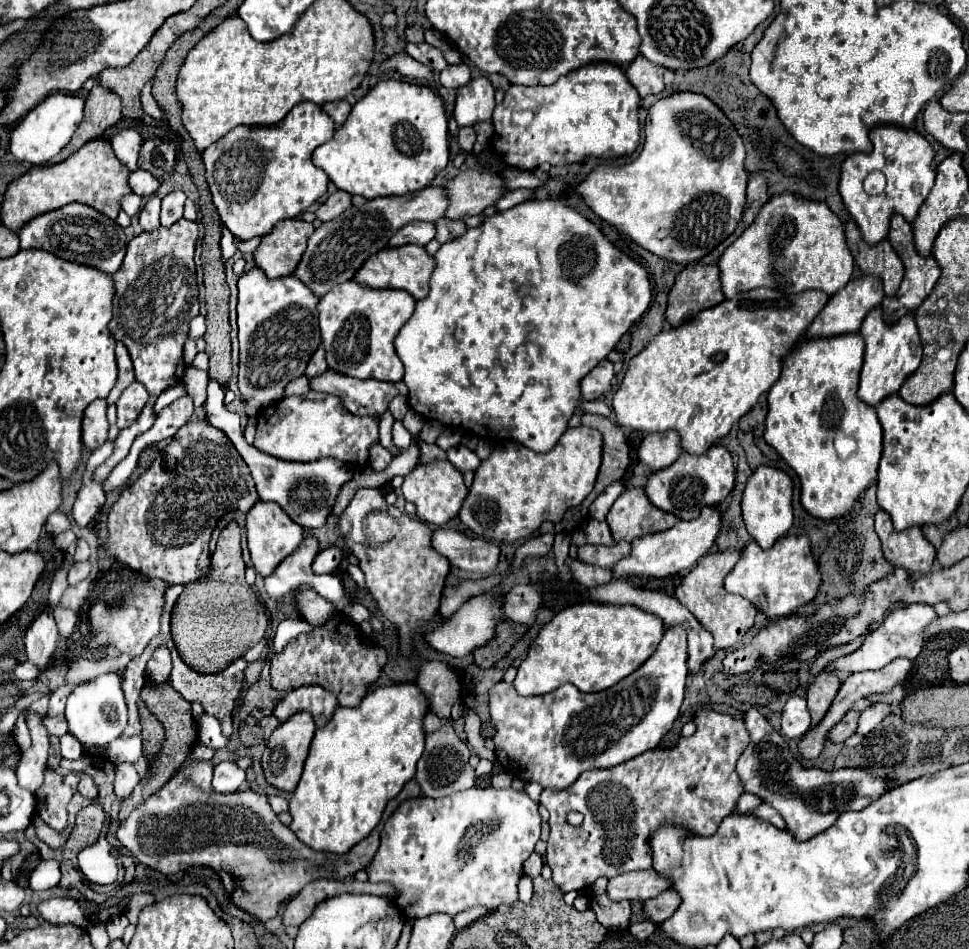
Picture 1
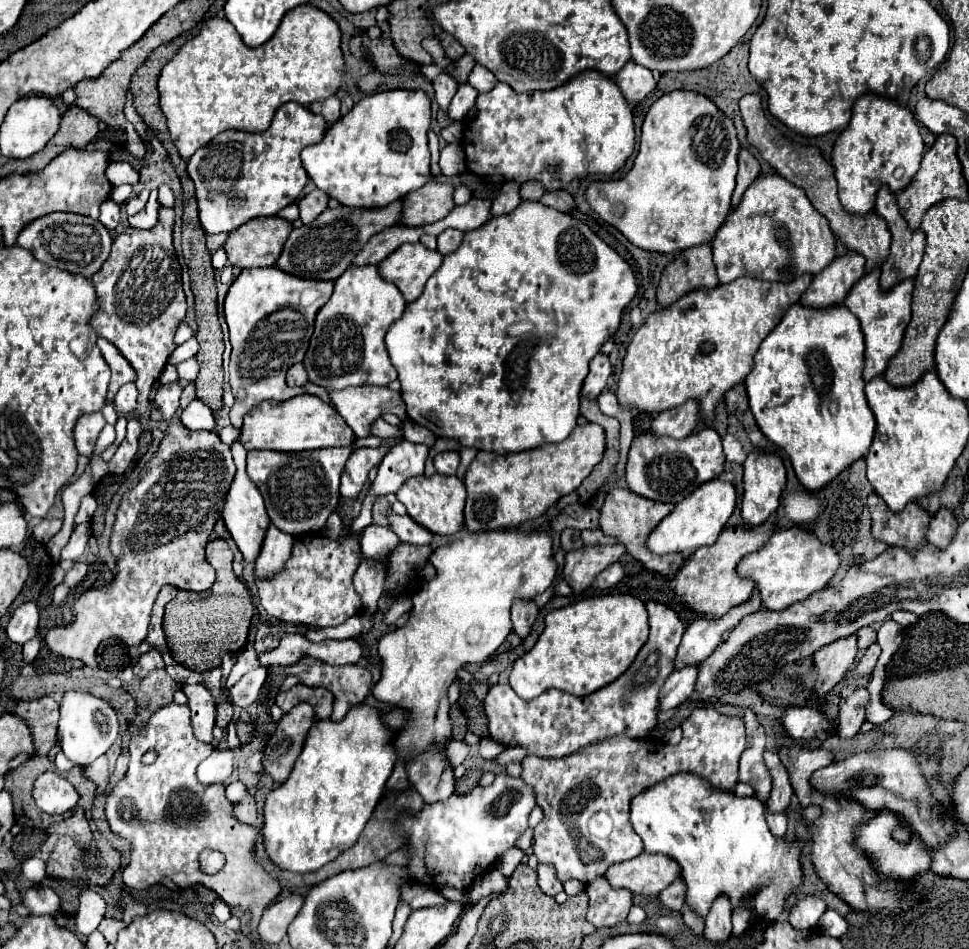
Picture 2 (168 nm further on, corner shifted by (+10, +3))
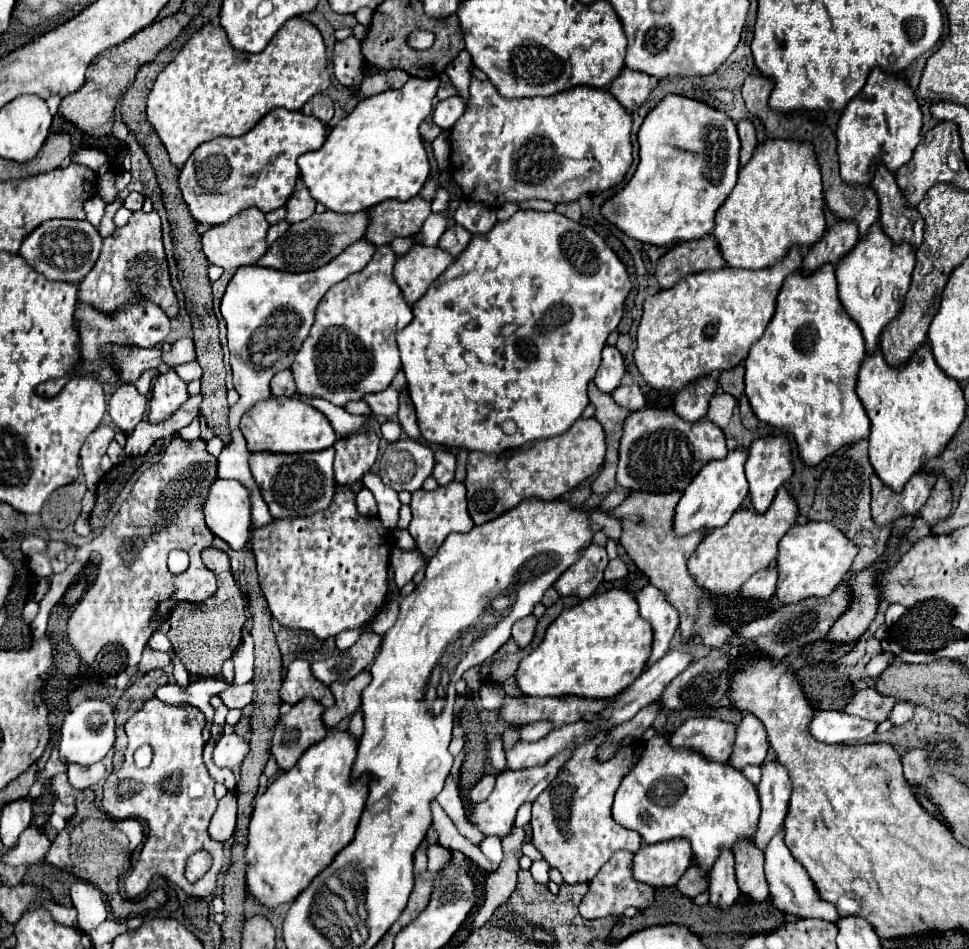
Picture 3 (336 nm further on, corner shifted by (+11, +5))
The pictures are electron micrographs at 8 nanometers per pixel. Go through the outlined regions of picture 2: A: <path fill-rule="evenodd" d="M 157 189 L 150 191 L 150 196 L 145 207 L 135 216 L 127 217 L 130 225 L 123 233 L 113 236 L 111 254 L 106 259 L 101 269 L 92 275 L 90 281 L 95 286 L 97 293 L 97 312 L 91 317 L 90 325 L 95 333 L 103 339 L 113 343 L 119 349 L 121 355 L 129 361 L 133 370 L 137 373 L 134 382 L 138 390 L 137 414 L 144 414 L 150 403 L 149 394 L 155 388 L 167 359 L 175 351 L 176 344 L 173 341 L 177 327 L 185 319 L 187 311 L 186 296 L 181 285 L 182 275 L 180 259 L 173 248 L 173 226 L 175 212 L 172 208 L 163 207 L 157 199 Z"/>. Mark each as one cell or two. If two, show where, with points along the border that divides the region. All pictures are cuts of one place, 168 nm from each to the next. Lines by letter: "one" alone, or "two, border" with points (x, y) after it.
A: two, border (162, 206), (158, 209), (156, 222), (150, 228), (130, 227)

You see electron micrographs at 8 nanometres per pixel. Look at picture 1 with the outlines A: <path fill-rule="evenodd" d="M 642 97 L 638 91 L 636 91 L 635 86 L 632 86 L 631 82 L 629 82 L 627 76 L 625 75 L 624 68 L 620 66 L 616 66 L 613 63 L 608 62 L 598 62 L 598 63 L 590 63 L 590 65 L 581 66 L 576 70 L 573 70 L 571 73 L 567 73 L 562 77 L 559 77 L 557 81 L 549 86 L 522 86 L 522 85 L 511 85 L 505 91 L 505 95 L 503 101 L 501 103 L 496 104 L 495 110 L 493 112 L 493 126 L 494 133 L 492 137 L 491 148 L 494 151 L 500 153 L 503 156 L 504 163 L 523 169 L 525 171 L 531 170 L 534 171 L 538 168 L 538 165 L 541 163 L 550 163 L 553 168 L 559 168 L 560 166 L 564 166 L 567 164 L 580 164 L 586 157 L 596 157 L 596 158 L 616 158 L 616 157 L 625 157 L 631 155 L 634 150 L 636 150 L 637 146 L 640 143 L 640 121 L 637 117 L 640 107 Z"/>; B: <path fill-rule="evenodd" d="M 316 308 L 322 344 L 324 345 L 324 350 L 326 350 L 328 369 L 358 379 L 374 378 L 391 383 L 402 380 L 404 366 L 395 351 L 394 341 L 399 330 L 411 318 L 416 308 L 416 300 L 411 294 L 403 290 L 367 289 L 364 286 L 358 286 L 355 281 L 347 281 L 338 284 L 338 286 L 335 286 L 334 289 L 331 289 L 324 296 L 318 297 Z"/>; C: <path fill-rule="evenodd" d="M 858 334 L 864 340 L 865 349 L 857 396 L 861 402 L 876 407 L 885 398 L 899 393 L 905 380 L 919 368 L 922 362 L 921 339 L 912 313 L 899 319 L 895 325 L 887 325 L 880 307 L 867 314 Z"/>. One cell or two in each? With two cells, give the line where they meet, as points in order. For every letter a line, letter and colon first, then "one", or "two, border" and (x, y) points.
A: one
B: one
C: one

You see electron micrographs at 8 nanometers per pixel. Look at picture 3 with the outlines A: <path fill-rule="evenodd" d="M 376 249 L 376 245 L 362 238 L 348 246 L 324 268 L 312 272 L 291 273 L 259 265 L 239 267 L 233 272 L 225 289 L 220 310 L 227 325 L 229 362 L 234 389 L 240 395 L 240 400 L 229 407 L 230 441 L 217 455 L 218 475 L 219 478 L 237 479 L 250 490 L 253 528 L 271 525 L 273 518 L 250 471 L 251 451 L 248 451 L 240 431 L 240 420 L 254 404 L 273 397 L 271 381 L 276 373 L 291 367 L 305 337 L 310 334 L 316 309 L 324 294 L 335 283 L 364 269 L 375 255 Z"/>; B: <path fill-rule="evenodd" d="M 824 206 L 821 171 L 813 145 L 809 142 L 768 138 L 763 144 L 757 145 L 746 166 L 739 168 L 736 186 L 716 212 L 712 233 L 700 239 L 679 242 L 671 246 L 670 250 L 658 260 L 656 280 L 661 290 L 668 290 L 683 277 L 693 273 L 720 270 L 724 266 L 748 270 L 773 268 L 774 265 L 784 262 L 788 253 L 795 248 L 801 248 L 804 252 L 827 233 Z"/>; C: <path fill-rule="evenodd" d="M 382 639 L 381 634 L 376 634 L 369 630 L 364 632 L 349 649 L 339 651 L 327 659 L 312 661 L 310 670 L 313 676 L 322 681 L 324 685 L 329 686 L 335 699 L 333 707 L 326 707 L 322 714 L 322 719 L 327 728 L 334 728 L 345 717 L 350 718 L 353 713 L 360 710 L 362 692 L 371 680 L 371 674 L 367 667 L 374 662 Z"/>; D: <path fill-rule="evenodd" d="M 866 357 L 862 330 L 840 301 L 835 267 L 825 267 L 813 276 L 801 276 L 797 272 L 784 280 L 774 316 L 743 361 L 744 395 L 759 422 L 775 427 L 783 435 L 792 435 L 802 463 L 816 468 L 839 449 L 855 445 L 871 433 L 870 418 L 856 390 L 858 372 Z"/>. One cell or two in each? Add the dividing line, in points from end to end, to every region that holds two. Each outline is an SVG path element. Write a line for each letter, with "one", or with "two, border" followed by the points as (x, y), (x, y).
A: one
B: two, border (711, 234), (719, 250), (726, 265)
C: two, border (366, 670), (364, 669), (344, 681), (335, 680), (329, 686)
D: one

